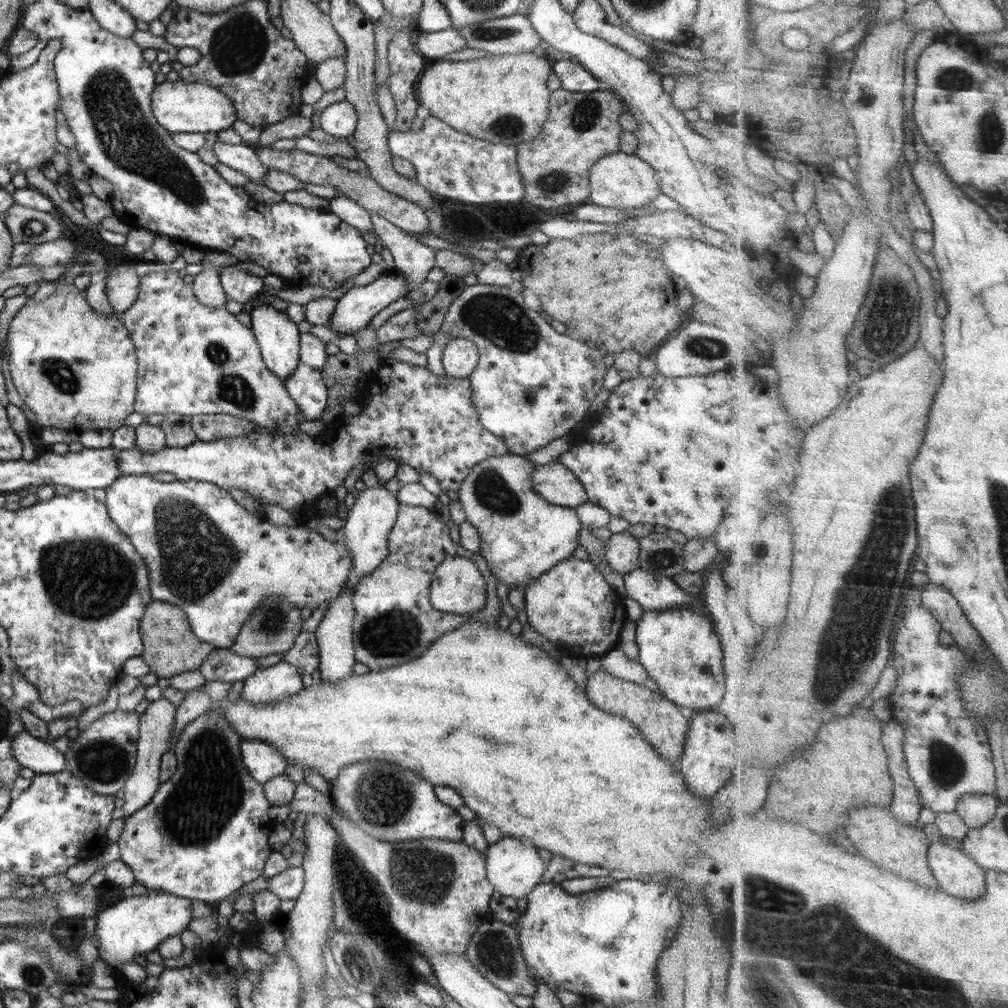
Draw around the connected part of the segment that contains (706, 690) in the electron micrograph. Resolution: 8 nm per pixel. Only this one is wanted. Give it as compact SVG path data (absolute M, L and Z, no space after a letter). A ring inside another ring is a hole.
M676 607L663 611L644 611L636 623L637 660L652 677L668 700L693 711L716 708L726 687L722 672L722 650L709 615L690 607Z

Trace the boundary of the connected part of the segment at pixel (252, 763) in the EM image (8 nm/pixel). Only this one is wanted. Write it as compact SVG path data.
M241 741L240 752L244 766L260 784L271 778L284 775L287 760L281 755L280 749L264 741Z

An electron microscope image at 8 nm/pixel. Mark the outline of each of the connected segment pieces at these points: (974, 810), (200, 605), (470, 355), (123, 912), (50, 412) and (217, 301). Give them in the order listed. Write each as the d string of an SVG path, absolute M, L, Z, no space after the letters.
M968 793L960 799L958 812L971 827L983 827L999 813L1002 800L997 795Z
M120 475L119 479L115 480L105 491L106 500L103 503L107 506L110 519L114 521L114 525L125 536L128 536L133 548L145 562L150 580L149 591L153 600L164 601L181 608L187 616L193 633L200 640L213 644L216 649L229 649L232 646L233 640L240 632L240 627L244 624L244 621L252 614L259 602L265 598L278 597L281 601L291 602L300 610L304 606L314 610L320 602L324 602L324 608L326 608L326 604L329 605L329 602L332 602L340 594L340 591L344 588L348 573L351 571L351 558L343 543L344 536L339 532L337 534L338 541L332 543L324 539L316 530L307 530L306 526L301 524L278 528L268 523L265 517L258 519L258 516L240 506L227 490L215 484L198 482L197 480L162 482L152 479L151 475Z
M456 337L448 341L442 356L445 374L454 378L466 378L476 368L479 348L472 340Z
M107 881L98 887L98 894L101 898L102 904L106 908L99 912L96 916L96 932L95 936L98 938L97 948L100 958L104 959L107 965L119 976L118 968L120 963L133 961L135 956L146 954L146 952L153 952L158 950L158 946L168 938L180 936L187 930L190 921L193 920L191 916L192 901L180 896L174 896L168 892L154 892L148 891L144 896L132 896L132 888L120 888Z
M73 284L58 285L55 291L45 300L36 302L32 297L28 302L14 315L10 322L9 331L7 333L7 346L10 351L9 369L12 377L12 384L18 390L18 394L26 403L26 406L36 416L36 425L42 428L56 428L68 432L80 432L84 430L116 430L124 425L126 417L134 413L134 406L137 394L137 358L135 355L135 346L130 338L128 329L121 323L120 316L109 314L104 316L98 314L86 300L84 291L76 288Z
M202 262L204 269L195 276L191 283L196 298L209 307L224 307L227 296L220 284L220 268L211 263Z

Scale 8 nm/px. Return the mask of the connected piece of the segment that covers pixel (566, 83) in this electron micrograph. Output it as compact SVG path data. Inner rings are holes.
M576 60L552 61L551 69L561 80L561 88L570 92L592 92L603 84Z

